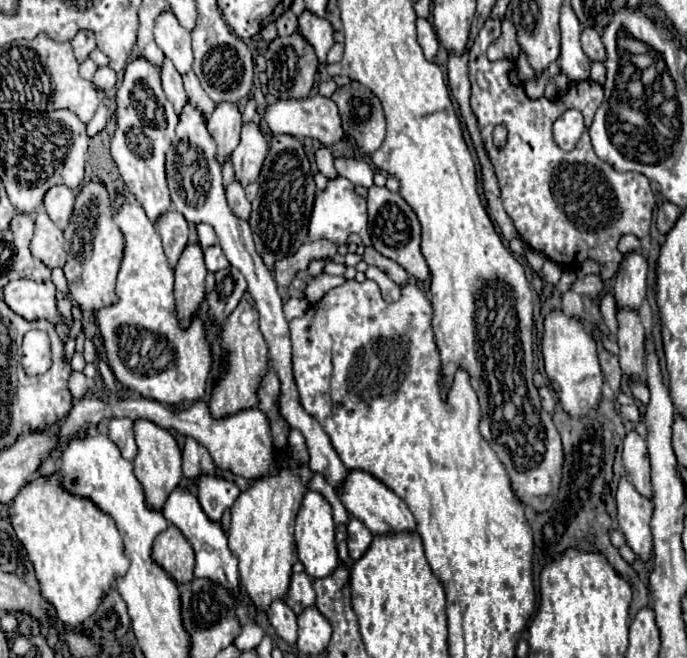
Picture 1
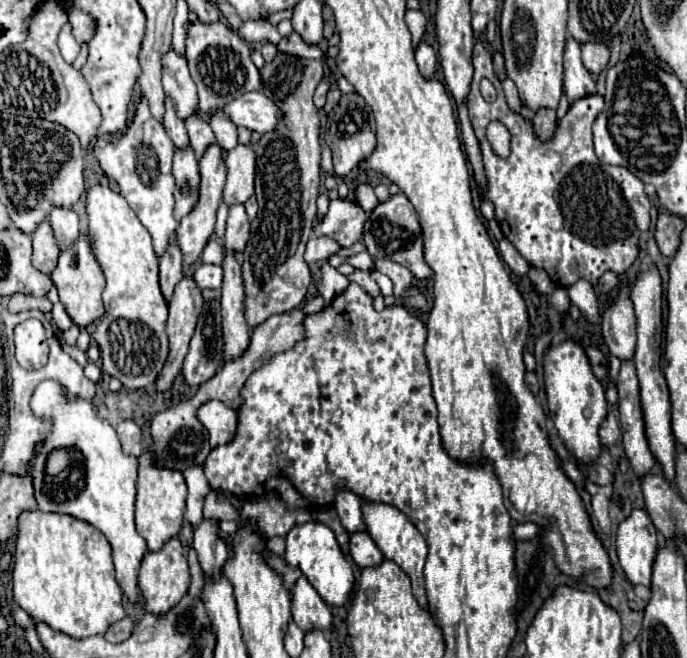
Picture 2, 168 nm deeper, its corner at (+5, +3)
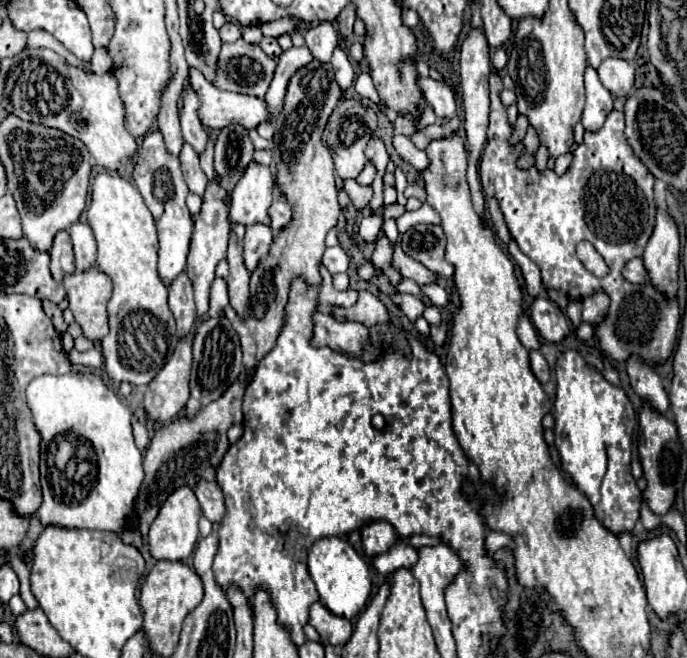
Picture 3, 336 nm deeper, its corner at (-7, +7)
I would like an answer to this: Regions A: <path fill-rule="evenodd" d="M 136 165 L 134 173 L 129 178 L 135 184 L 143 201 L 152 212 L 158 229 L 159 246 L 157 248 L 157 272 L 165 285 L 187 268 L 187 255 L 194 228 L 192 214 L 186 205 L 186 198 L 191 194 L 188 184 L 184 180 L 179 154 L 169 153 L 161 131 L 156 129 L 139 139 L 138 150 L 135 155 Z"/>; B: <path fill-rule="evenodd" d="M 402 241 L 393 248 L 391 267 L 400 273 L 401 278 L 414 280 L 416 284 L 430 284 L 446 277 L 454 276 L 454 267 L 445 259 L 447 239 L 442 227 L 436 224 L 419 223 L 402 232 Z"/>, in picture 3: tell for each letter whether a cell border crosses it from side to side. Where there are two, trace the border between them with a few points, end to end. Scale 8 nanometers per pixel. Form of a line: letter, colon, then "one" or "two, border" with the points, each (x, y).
A: one
B: two, border (398, 245), (405, 254), (421, 262), (438, 278)

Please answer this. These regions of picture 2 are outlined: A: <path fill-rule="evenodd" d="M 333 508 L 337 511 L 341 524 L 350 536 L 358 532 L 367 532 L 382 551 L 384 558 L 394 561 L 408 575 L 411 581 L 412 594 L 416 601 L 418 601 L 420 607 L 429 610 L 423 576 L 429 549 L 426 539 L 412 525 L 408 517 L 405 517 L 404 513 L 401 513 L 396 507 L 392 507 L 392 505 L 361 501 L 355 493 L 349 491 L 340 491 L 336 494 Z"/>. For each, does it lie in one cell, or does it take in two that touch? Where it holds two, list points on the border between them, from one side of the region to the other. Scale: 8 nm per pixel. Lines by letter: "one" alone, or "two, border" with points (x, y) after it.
A: two, border (361, 501), (360, 510), (366, 523), (367, 531)

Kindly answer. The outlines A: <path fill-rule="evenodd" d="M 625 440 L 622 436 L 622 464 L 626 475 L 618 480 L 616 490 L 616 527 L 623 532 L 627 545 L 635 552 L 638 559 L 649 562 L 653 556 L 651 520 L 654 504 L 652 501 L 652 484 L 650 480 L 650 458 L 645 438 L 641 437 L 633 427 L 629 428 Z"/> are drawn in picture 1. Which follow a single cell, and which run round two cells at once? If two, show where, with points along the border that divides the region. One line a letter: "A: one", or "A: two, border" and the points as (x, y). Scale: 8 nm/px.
A: two, border (627, 474), (632, 485), (642, 495), (651, 499)

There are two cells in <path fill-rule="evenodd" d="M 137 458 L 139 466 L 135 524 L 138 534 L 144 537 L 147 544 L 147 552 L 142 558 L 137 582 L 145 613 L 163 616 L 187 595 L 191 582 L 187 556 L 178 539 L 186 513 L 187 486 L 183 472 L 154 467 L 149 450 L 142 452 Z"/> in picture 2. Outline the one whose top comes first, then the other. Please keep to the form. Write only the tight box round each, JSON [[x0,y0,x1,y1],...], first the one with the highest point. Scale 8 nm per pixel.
[[135,450,187,552],[137,538,191,616]]

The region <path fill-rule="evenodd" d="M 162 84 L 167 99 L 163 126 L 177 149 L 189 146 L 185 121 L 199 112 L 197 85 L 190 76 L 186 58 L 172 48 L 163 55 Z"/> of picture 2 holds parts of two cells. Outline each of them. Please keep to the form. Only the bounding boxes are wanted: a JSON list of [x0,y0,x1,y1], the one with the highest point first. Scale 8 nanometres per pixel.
[[162,48,199,122],[163,98,189,149]]

